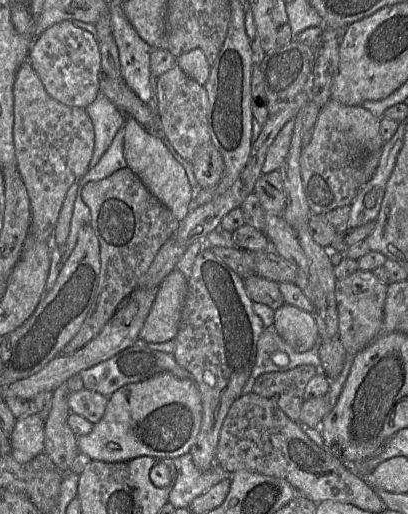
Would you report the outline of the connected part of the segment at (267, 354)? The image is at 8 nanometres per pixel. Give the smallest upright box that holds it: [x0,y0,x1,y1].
[242,303,321,395]

